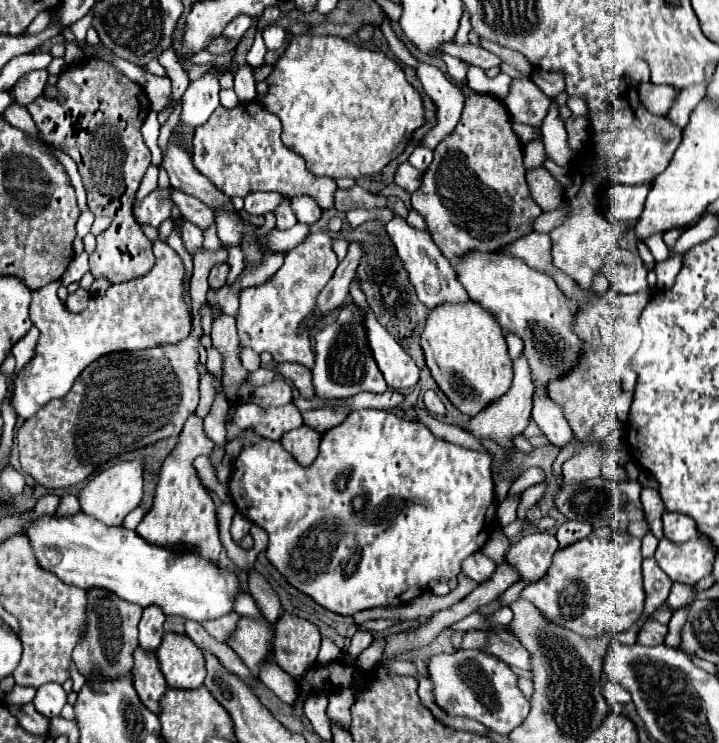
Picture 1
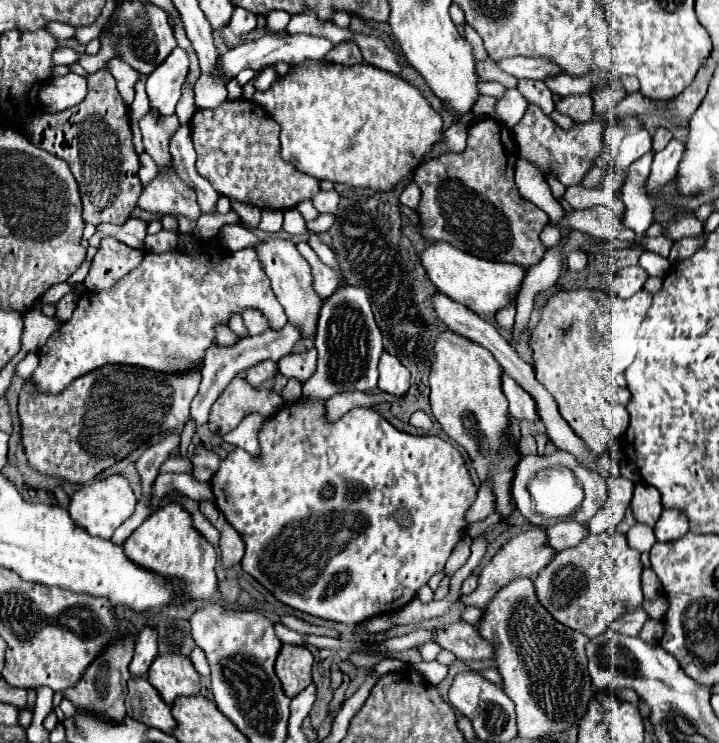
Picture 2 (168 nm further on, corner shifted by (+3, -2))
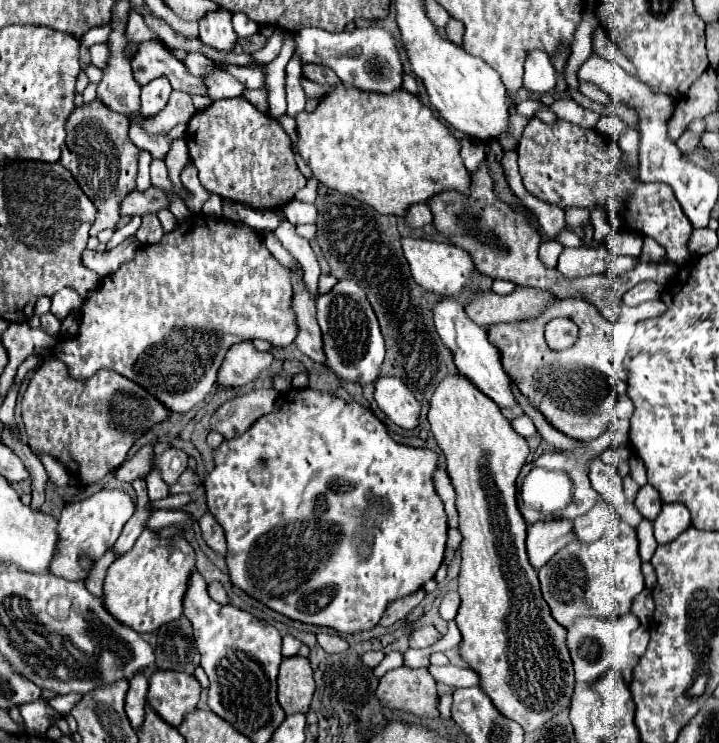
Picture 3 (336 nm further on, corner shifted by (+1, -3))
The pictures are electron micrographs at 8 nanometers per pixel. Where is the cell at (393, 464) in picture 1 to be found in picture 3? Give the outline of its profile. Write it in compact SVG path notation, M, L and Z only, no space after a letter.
M288 389L280 393L276 407L272 413L260 417L244 435L236 439L224 441L214 451L214 469L204 481L206 487L206 501L210 513L216 521L224 527L226 541L228 541L228 571L234 585L246 591L250 597L262 601L272 611L286 615L294 621L312 623L332 627L340 633L356 633L364 629L372 629L382 619L386 607L402 597L416 593L426 581L434 579L438 567L444 561L446 539L448 539L448 517L444 511L444 503L436 493L434 473L438 471L438 453L434 449L418 449L396 443L384 423L364 405L352 401L344 401L330 393L320 393L314 389Z

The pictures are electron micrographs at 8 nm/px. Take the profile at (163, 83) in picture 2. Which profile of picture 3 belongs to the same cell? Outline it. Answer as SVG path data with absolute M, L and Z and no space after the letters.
M158 77L154 81L150 81L148 85L142 87L142 113L146 115L154 115L154 113L160 113L168 99L170 99L170 93L172 93L172 85L168 81L168 77Z

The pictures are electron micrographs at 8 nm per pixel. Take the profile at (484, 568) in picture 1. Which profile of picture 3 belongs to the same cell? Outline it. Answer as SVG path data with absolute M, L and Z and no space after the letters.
M456 591L444 595L444 599L440 603L440 615L442 615L442 619L446 619L446 621L454 619L456 613L458 613L458 607L460 607L460 595Z

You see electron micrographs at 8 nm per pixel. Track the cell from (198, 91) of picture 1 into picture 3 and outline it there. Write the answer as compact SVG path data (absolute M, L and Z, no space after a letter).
M306 27L292 35L294 39L294 53L298 55L302 65L308 63L322 63L334 69L340 81L350 87L378 91L378 93L392 93L402 85L402 63L396 49L396 41L392 33L380 27L356 29L354 33L328 33L324 29Z

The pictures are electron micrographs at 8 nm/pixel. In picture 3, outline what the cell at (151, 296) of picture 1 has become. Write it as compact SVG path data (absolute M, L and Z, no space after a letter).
M192 215L190 219L178 223L178 227L172 233L166 233L160 243L144 245L132 261L120 265L116 273L112 273L100 281L100 285L86 297L86 301L82 305L80 329L78 329L76 337L60 339L54 347L54 357L66 365L66 371L72 379L88 379L100 369L110 369L110 371L116 371L116 373L136 381L138 385L142 385L148 393L152 393L164 405L168 405L170 411L186 413L212 391L216 377L218 377L218 369L224 359L224 353L228 351L230 345L234 345L238 341L248 341L248 339L266 339L274 347L286 347L294 341L296 323L294 323L294 311L290 307L290 297L292 297L292 289L290 289L288 269L274 259L274 255L266 249L264 239L258 233L254 233L252 229L234 229L232 225L226 225L220 219L212 219L206 215Z

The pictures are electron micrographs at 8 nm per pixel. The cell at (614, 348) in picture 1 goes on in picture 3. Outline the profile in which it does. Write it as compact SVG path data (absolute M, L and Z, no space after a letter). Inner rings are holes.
M566 299L550 305L546 315L542 313L542 317L534 321L522 321L522 325L490 325L488 339L498 347L506 373L510 379L518 381L518 387L526 397L530 397L532 405L538 405L538 409L546 413L546 419L568 437L590 441L600 437L612 421L608 413L616 405L616 391L608 379L624 373L622 363L634 329L636 323L632 321L608 321L598 307L584 299ZM554 317L568 317L580 327L578 341L566 351L552 351L544 341L544 325Z

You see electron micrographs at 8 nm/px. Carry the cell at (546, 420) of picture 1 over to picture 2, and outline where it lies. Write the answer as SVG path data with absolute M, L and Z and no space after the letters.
M502 372L502 392L508 398L510 404L510 414L514 418L526 418L526 420L534 420L538 422L538 414L536 414L536 402L532 400L532 396L528 396L528 392L524 392L520 388L520 384L516 384L506 372Z

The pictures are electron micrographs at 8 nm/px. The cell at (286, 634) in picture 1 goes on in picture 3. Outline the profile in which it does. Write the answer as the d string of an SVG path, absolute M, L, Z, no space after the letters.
M302 655L286 657L280 665L280 675L278 675L278 703L284 707L286 715L292 715L292 713L298 713L298 711L306 713L308 707L310 707L314 689L316 689L316 683L314 683L314 671L312 671L310 661Z

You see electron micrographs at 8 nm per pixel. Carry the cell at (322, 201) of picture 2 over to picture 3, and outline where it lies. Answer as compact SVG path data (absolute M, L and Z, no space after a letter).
M292 199L288 205L282 207L282 211L286 213L286 219L292 223L292 225L300 225L300 223L316 223L318 219L318 209L316 205L306 205L306 203L300 203L296 199Z

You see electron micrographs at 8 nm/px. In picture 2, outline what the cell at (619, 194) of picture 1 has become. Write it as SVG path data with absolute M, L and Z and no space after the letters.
M672 140L662 152L656 152L652 162L652 172L648 178L648 192L668 184L676 176L682 154L684 154L684 144L678 140Z

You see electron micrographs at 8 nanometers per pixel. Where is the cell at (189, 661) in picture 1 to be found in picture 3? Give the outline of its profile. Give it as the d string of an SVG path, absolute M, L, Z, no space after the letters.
M154 671L150 675L150 689L146 701L164 717L166 723L178 727L186 713L196 709L200 699L200 683L196 677L182 671Z

